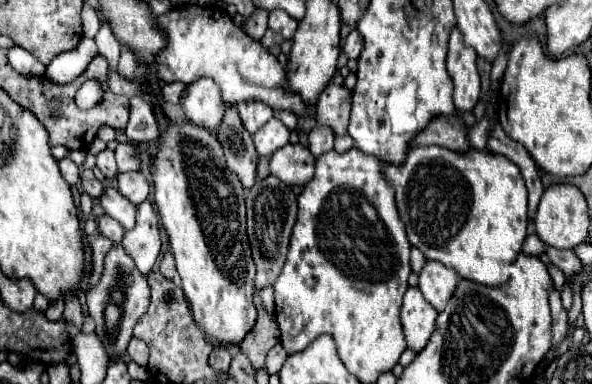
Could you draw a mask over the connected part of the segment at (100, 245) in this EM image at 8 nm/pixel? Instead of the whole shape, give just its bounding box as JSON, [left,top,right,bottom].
[84,218,114,288]

